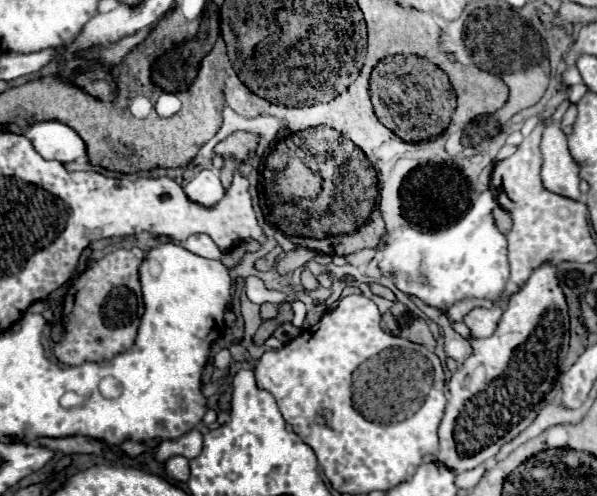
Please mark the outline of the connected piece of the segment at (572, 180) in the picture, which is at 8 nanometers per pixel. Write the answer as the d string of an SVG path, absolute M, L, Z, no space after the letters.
M558 124L544 130L542 142L542 184L546 190L570 200L580 200L578 164L572 160L566 144L566 134Z

